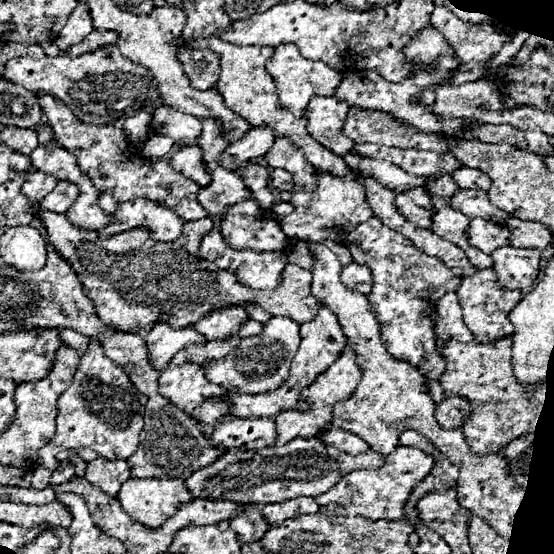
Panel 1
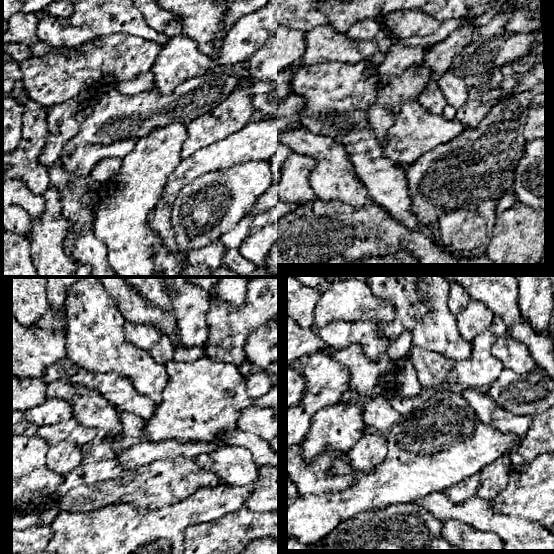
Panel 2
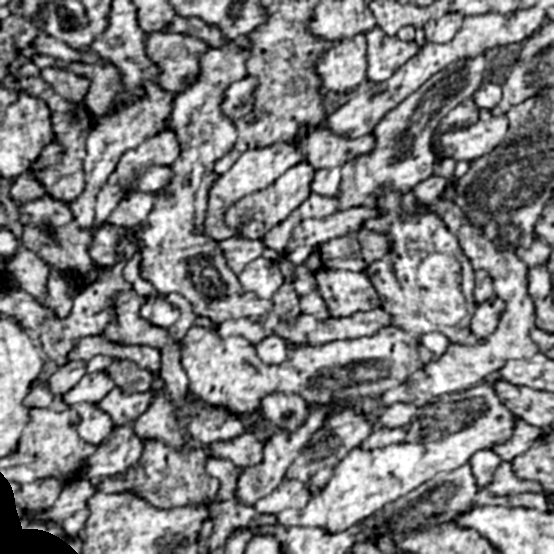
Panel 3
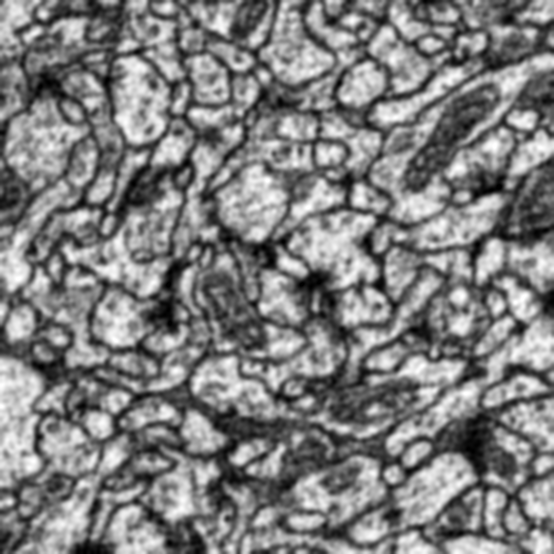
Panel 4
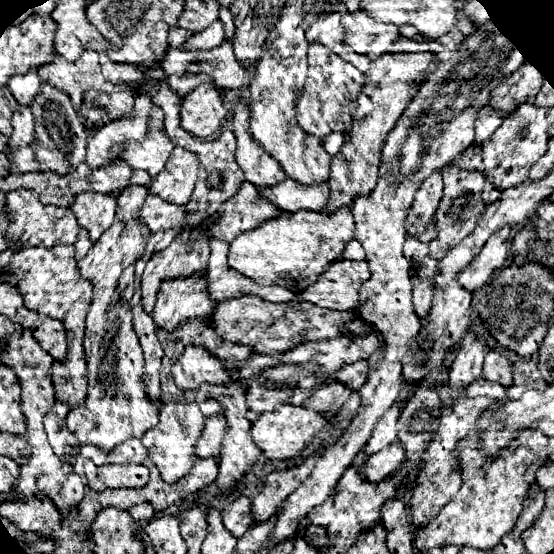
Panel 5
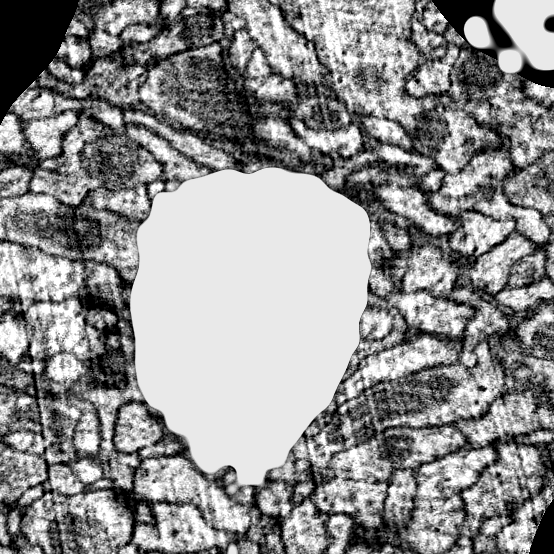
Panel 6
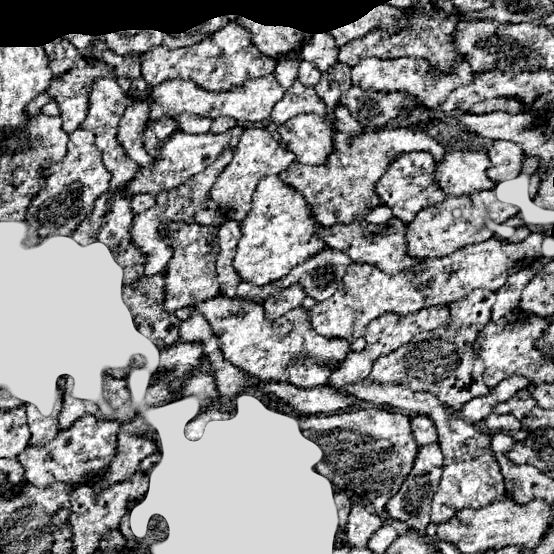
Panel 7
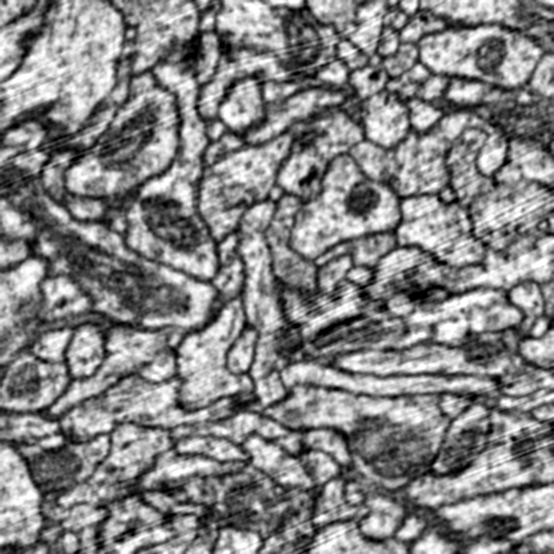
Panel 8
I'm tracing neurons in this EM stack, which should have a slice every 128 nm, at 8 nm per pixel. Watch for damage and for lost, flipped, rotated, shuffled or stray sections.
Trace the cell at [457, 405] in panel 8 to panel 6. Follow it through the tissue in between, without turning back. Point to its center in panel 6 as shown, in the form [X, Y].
[104, 80]

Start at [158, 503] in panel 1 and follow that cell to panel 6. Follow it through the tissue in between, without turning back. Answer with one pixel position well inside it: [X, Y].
[136, 426]

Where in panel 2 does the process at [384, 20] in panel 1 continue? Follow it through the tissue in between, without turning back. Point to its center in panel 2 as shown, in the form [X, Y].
[425, 454]

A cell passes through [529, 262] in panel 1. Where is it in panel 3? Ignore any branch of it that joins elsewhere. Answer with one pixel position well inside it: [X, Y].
[69, 376]

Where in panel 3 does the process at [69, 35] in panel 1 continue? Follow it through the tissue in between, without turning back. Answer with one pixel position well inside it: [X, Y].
[523, 440]

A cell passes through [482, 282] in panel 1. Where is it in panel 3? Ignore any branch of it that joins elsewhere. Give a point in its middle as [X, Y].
[94, 309]

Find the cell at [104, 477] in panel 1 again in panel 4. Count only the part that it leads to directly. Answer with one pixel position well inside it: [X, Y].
[409, 70]

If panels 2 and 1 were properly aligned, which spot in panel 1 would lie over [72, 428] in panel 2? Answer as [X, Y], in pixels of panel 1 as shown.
[460, 213]

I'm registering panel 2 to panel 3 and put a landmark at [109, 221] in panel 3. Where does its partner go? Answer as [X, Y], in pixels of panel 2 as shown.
[68, 221]

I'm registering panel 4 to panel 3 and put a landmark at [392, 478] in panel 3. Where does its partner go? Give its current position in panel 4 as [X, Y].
[412, 508]

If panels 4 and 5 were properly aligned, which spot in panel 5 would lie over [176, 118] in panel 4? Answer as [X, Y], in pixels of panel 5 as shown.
[82, 263]

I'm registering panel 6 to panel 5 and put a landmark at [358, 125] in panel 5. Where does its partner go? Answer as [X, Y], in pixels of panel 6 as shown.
[72, 293]

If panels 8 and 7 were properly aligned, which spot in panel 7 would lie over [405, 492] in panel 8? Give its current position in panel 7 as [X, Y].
[377, 513]

